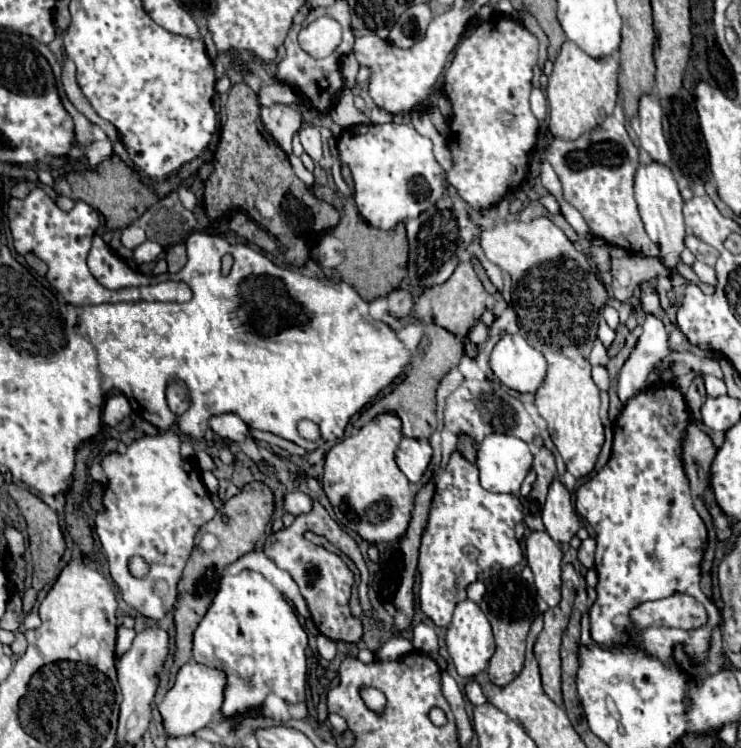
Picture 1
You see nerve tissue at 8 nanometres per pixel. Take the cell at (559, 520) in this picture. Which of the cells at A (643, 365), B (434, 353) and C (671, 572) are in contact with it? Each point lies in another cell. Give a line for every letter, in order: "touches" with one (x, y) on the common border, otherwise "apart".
A: apart
B: apart
C: touches (573, 503)

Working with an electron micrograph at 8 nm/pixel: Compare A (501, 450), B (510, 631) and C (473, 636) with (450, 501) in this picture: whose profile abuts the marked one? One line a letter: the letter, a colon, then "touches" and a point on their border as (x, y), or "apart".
A: touches (489, 490)
B: touches (497, 573)
C: touches (453, 612)

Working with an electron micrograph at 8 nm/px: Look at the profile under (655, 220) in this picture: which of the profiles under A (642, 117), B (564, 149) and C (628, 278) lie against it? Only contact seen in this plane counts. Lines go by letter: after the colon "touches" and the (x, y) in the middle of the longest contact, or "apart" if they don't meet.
A: touches (657, 161)
B: touches (640, 214)
C: touches (665, 264)

